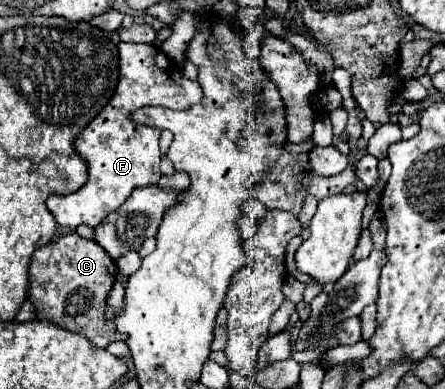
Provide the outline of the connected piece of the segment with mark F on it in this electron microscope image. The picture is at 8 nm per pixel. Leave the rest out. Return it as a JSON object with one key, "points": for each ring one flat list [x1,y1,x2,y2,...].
{"points":[[121,42,119,56,119,84,113,100,109,100,109,104,97,114,93,122,87,124,85,130,81,130,81,136,77,138,77,152,89,164,87,184,73,194,51,194,47,198,47,208,55,216,57,224,71,230,81,224,95,228,107,214,115,212,135,188,153,186,161,178,161,130,139,126,129,120,129,114,143,106,183,110,191,108,203,98,201,84,197,80,185,78,179,66,153,44]]}

